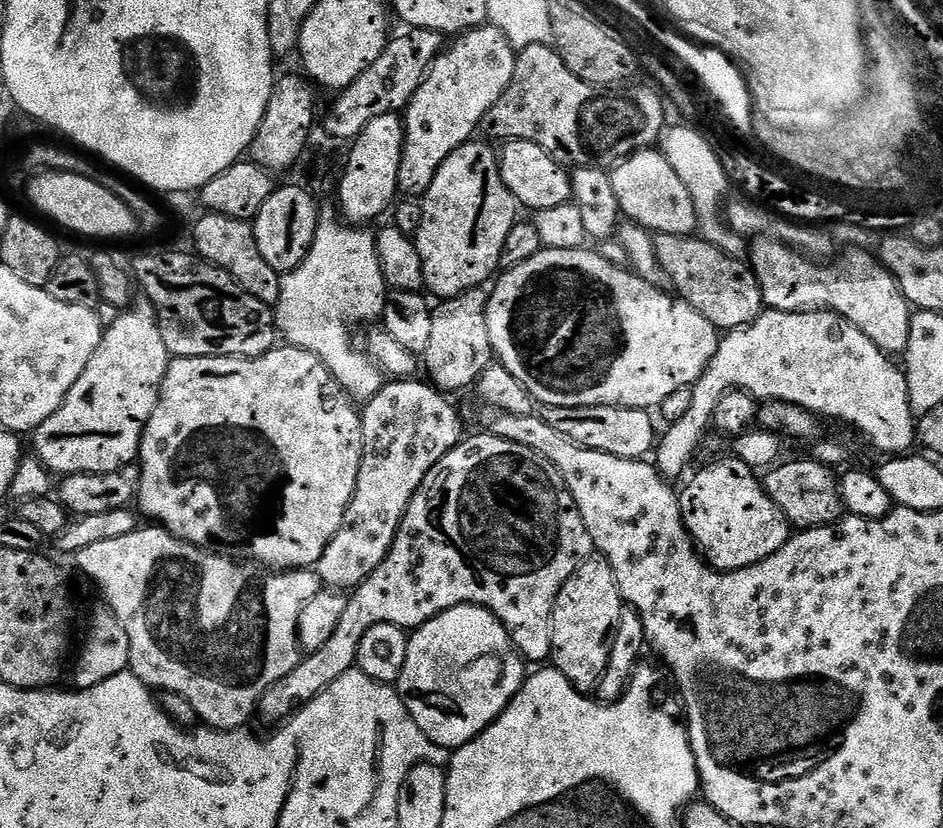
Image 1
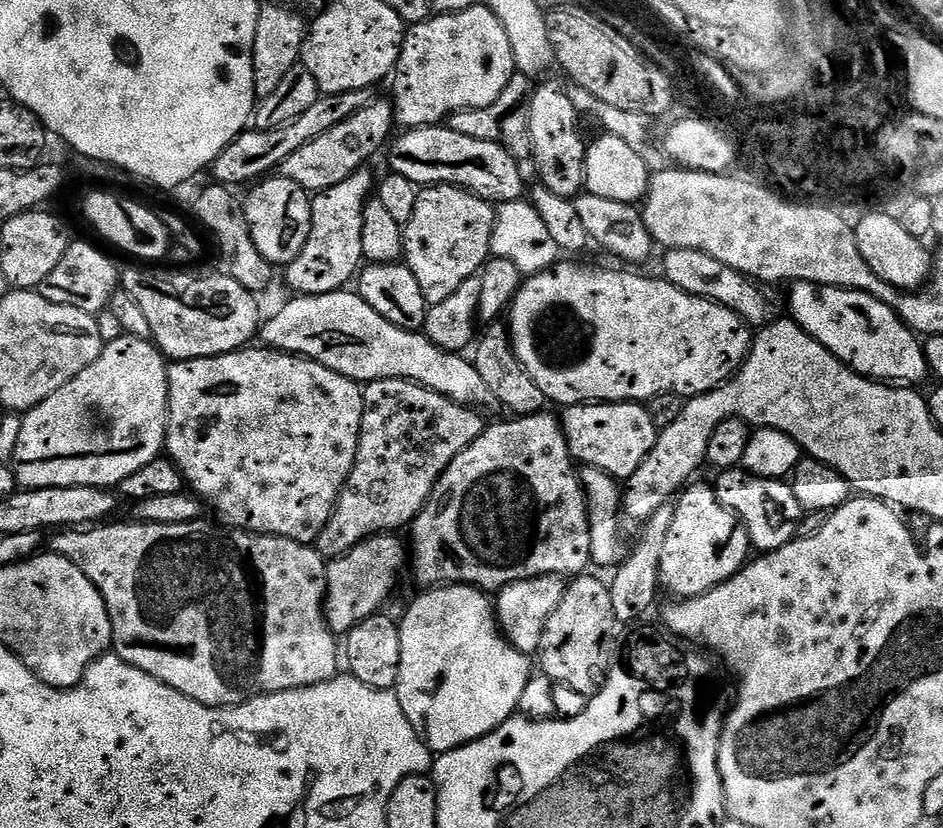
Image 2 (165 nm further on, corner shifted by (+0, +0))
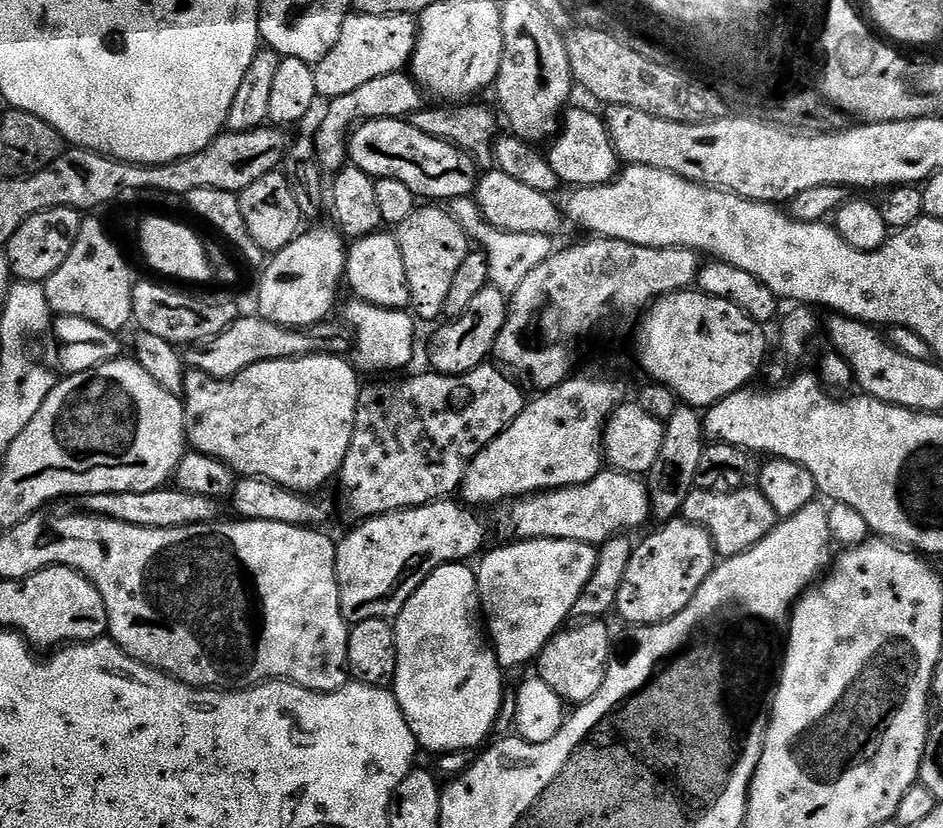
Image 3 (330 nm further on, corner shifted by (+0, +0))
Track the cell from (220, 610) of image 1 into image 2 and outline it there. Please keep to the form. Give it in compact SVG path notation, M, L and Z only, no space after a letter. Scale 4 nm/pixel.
M204 520L198 522L190 522L189 524L179 524L178 526L166 526L165 524L145 524L143 522L131 522L132 524L112 524L105 523L103 526L92 526L87 530L60 530L55 533L56 536L52 540L51 551L57 556L64 556L68 560L73 560L82 571L86 574L86 578L90 578L90 582L94 582L94 586L99 589L104 601L108 606L108 613L112 618L112 643L114 645L115 655L120 656L130 666L134 666L138 670L142 670L151 679L162 682L166 686L170 686L174 690L178 690L182 694L186 694L186 698L190 698L194 702L202 702L208 708L229 708L235 704L241 704L244 700L253 700L256 696L264 696L268 692L281 692L282 690L290 690L291 688L305 688L306 686L314 686L332 679L337 675L339 666L342 664L342 656L338 651L338 640L332 631L328 629L328 624L324 621L324 592L328 588L328 566L325 557L316 551L315 547L310 544L299 544L293 540L287 540L281 536L259 536L257 532L246 532L243 528L233 528L228 526L219 526L208 524Z

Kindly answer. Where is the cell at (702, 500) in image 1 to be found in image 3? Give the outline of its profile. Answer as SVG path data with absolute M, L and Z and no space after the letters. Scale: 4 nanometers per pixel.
M683 518L665 520L657 528L660 529L650 533L641 544L637 543L633 547L630 566L626 566L626 574L622 574L622 586L618 590L614 612L615 615L620 615L628 626L661 624L674 618L682 610L686 610L686 606L690 606L702 582L710 578L718 563L716 547L706 529L699 528Z

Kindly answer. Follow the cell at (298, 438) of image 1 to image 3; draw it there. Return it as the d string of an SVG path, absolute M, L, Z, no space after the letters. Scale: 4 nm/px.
M313 354L311 356L294 356L287 360L271 360L270 362L258 362L242 374L232 377L231 380L216 380L213 376L207 376L205 372L189 371L184 378L184 423L186 425L186 440L195 451L202 455L208 455L212 459L218 459L226 466L233 469L241 477L258 476L261 480L272 480L291 492L315 493L315 488L323 486L327 480L335 481L340 474L340 467L346 458L346 450L350 450L350 438L354 438L354 414L358 410L358 398L362 380L359 380L357 369L351 363L344 361L340 354Z

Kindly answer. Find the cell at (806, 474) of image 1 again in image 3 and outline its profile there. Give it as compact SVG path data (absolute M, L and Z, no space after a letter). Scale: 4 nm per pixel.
M745 486L733 492L715 492L695 487L686 498L682 516L691 524L707 530L716 547L716 555L720 558L737 556L747 548L753 548L758 542L762 542L762 538L766 538L766 534L770 534L778 523L774 506L766 502L766 498L756 486Z

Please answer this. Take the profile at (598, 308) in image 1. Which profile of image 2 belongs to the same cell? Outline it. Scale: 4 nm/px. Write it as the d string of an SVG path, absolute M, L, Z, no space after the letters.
M557 263L547 272L540 272L537 276L529 276L520 285L520 292L512 302L510 309L510 331L514 346L526 374L538 382L538 390L546 394L546 398L553 405L567 406L569 404L586 404L589 402L649 402L663 392L677 392L680 398L701 396L704 392L714 390L721 381L735 376L736 371L744 365L744 359L752 349L754 332L737 312L732 312L726 306L715 304L712 300L703 300L697 296L686 294L678 290L668 280L657 278L651 280L648 276L635 276L635 271L607 272L604 268L583 268L580 264Z

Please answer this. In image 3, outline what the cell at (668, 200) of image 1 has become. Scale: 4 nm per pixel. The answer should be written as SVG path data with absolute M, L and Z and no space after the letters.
M575 106L563 113L562 123L547 149L548 164L558 174L561 185L589 188L599 184L609 184L618 175L616 148L608 136L608 125L592 112L583 112Z

